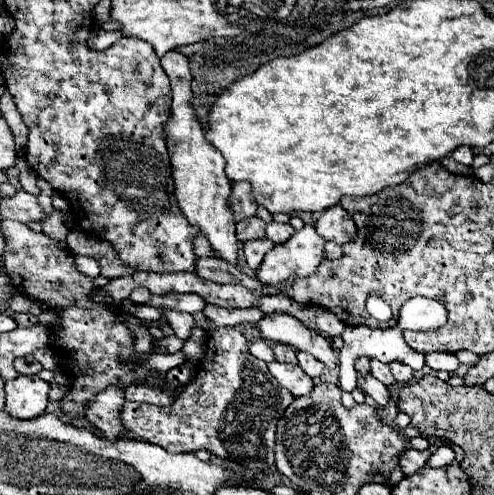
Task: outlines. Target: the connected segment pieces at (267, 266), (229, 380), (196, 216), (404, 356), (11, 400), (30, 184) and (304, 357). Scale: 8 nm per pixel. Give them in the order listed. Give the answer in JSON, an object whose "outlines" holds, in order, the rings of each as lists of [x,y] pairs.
{"outlines":[[[[305,225],[289,241],[275,245],[257,269],[257,279],[261,283],[283,283],[293,277],[309,277],[317,271],[323,259],[325,241],[315,231],[315,227]]],[[[223,327],[209,333],[207,353],[203,363],[199,365],[193,381],[185,385],[185,391],[175,399],[169,407],[157,407],[151,403],[125,403],[121,411],[123,425],[143,441],[163,447],[171,453],[193,453],[199,449],[207,449],[211,455],[221,459],[235,461],[237,465],[251,469],[255,473],[263,473],[275,469],[275,431],[283,411],[293,403],[293,395],[285,391],[265,369],[265,363],[255,359],[247,349],[247,339],[233,327]]],[[[169,51],[161,57],[161,67],[165,69],[171,91],[173,91],[173,105],[171,105],[171,119],[167,123],[169,135],[169,151],[173,163],[173,179],[175,179],[175,199],[185,213],[187,221],[193,227],[201,229],[201,235],[211,243],[215,257],[227,261],[231,265],[237,263],[239,241],[235,237],[235,223],[233,213],[229,209],[231,197],[231,181],[225,177],[225,159],[223,155],[205,141],[205,131],[201,131],[201,123],[195,117],[193,107],[189,105],[191,99],[191,71],[189,61],[185,55],[177,51]]],[[[347,327],[341,335],[343,339],[343,347],[339,349],[339,361],[341,361],[341,367],[339,367],[339,387],[343,391],[353,391],[357,387],[357,373],[355,373],[355,359],[357,357],[366,356],[370,358],[376,358],[381,363],[393,363],[393,361],[399,361],[399,363],[405,363],[409,365],[413,371],[419,371],[425,367],[425,357],[417,351],[413,351],[405,339],[403,339],[403,333],[399,327],[389,327],[389,329],[371,329],[371,327]]],[[[19,375],[13,381],[5,381],[7,403],[5,411],[15,419],[33,419],[39,417],[47,407],[49,383],[37,375],[23,377]]],[[[17,159],[17,169],[19,169],[19,179],[21,179],[21,187],[27,191],[27,193],[31,193],[31,195],[39,195],[41,193],[41,189],[37,187],[37,183],[35,183],[35,179],[37,179],[37,175],[27,167],[27,163],[25,163],[25,159]]],[[[299,351],[299,353],[297,353],[297,359],[299,359],[301,369],[303,369],[309,377],[321,377],[321,375],[323,375],[325,365],[323,365],[321,361],[317,361],[313,355],[309,355],[309,353],[305,353],[305,351]]]]}

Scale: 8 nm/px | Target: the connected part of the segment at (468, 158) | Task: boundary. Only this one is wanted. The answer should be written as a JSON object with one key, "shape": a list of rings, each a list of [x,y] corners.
{"shape":[[[467,145],[457,147],[457,149],[451,153],[451,157],[453,157],[455,161],[459,161],[459,163],[467,165],[467,167],[473,167],[473,153],[471,153],[471,149],[469,149]]]}

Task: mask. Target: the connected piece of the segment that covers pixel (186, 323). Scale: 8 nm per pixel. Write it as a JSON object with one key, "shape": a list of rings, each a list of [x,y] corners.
{"shape":[[[165,307],[159,309],[163,313],[163,317],[169,321],[171,319],[171,329],[175,331],[177,337],[181,339],[189,339],[191,335],[191,327],[193,327],[193,317],[189,313],[179,313],[179,311],[165,311]]]}

